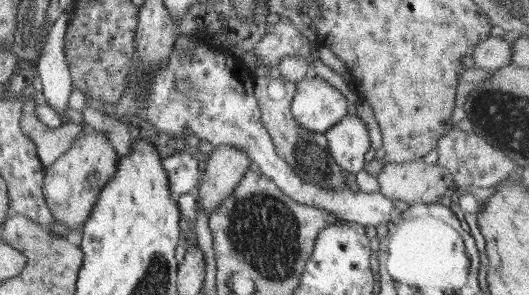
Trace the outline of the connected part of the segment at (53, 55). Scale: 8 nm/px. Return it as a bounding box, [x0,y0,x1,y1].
[36,16,73,124]

